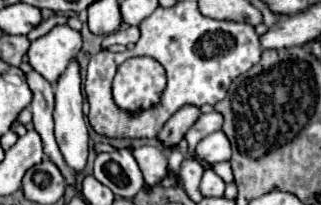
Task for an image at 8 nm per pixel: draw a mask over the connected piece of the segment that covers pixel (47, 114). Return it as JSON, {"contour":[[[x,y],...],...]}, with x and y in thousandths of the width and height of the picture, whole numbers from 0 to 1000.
{"contour":[[[93,346],[81,356],[87,415],[106,454],[100,483],[100,561],[106,561],[106,629],[125,649],[131,688],[137,688],[137,727],[143,756],[156,756],[156,776],[187,815],[193,854],[206,863],[212,893],[231,893],[231,834],[193,785],[187,727],[168,688],[168,600],[162,600],[162,541],[168,541],[168,424],[156,395],[143,395],[125,356]]]}

